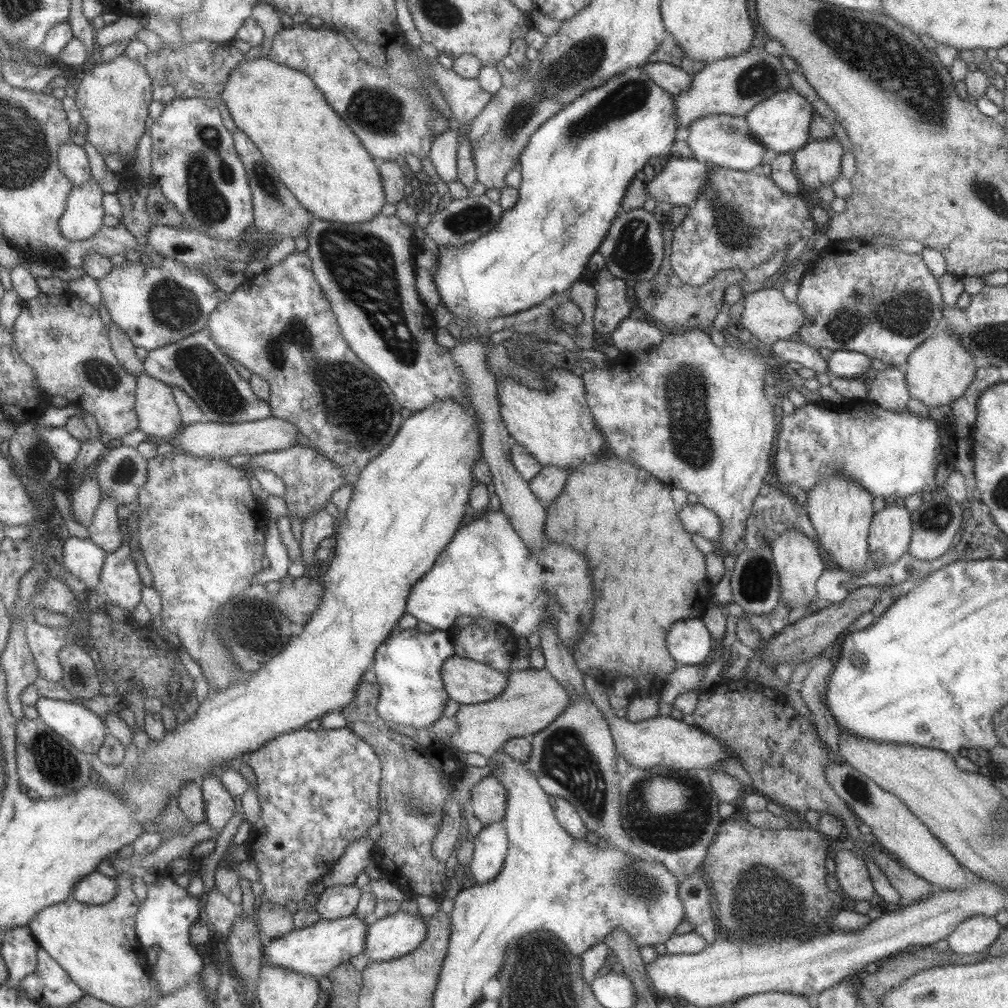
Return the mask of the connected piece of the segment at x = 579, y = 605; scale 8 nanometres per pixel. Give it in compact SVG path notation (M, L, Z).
M491 510L479 519L467 518L463 522L449 544L437 556L433 566L409 590L405 612L443 632L455 626L453 620L456 616L482 616L507 627L516 638L527 638L531 632L538 635L540 624L547 621L554 628L558 641L571 646L589 624L591 604L591 574L583 556L552 540L544 540L542 550L531 552L511 529L507 517L500 510Z

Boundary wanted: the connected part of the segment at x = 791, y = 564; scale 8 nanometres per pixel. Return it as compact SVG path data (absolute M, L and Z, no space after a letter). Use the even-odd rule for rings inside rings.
M787 529L772 540L770 549L779 581L780 602L789 611L799 606L809 607L816 593L815 583L825 566L828 565L817 541L799 533L797 529Z

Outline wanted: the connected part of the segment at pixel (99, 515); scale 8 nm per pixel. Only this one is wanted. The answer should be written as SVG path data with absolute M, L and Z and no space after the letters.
M102 494L99 506L95 509L93 520L87 527L88 540L107 553L117 550L123 539L116 515L117 504L110 496Z

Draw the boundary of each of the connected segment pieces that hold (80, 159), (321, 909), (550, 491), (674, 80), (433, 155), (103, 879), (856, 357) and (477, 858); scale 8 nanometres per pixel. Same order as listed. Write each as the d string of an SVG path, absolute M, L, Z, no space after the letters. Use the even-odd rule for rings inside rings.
M72 142L60 144L60 147L57 149L56 161L60 171L71 183L71 189L83 186L92 178L82 143L80 145Z
M354 884L327 887L313 904L313 910L320 914L321 919L333 920L337 916L353 914L361 888Z
M543 466L528 482L528 487L537 497L537 500L547 508L563 490L569 473L569 468Z
M645 62L641 67L657 86L673 96L687 90L692 79L692 75L666 62Z
M451 129L435 135L428 154L437 176L446 184L455 181L458 134Z
M95 871L74 884L69 898L81 904L103 904L109 902L113 895L116 895L115 891L115 879Z
M852 350L832 351L826 359L829 375L833 377L864 377L871 366L871 357Z
M503 822L484 825L472 843L474 849L469 872L475 884L487 883L498 876L508 849Z

